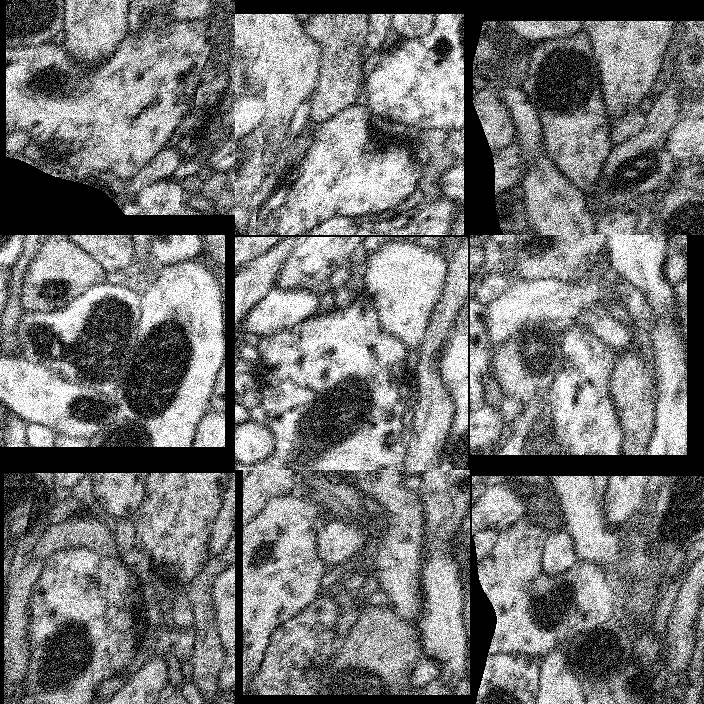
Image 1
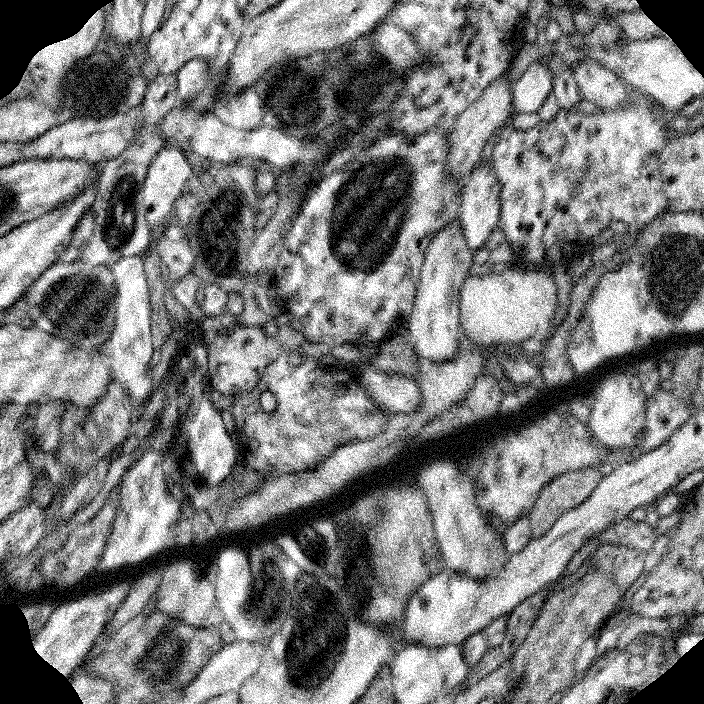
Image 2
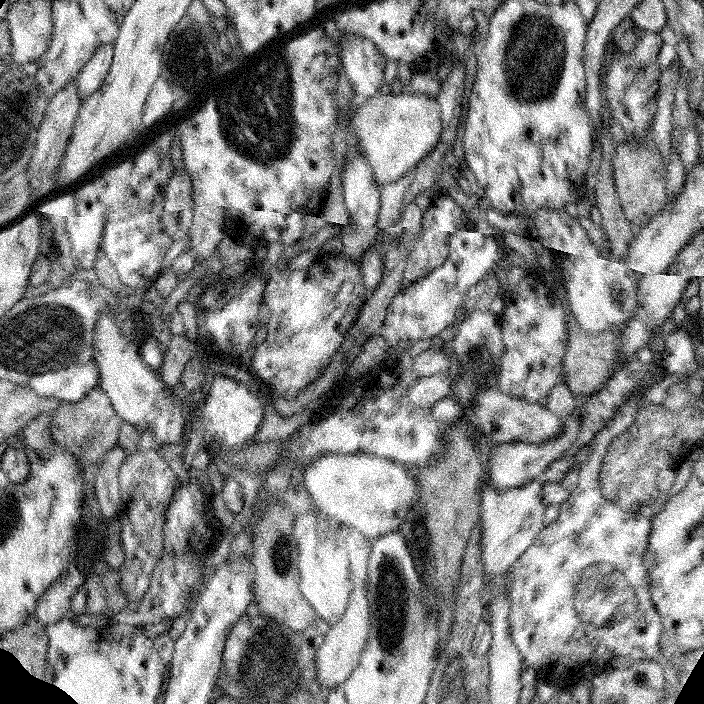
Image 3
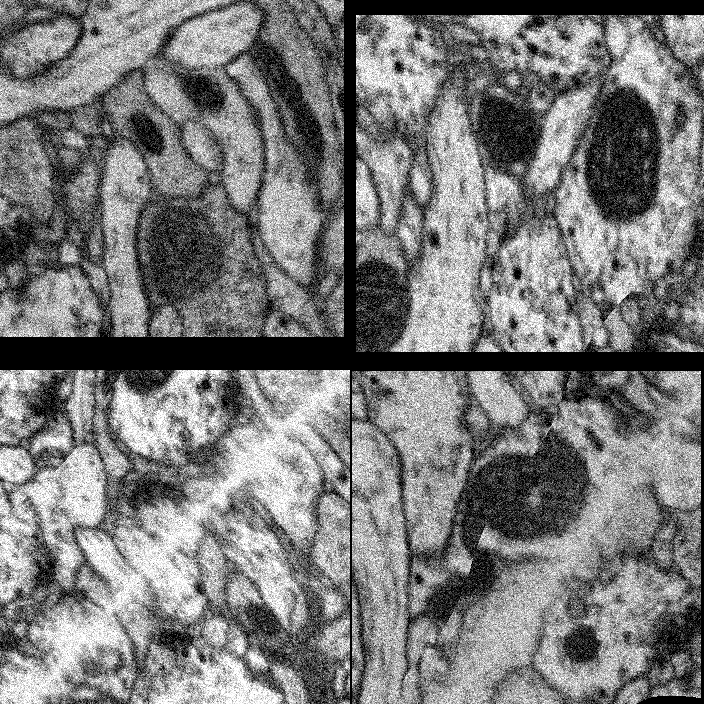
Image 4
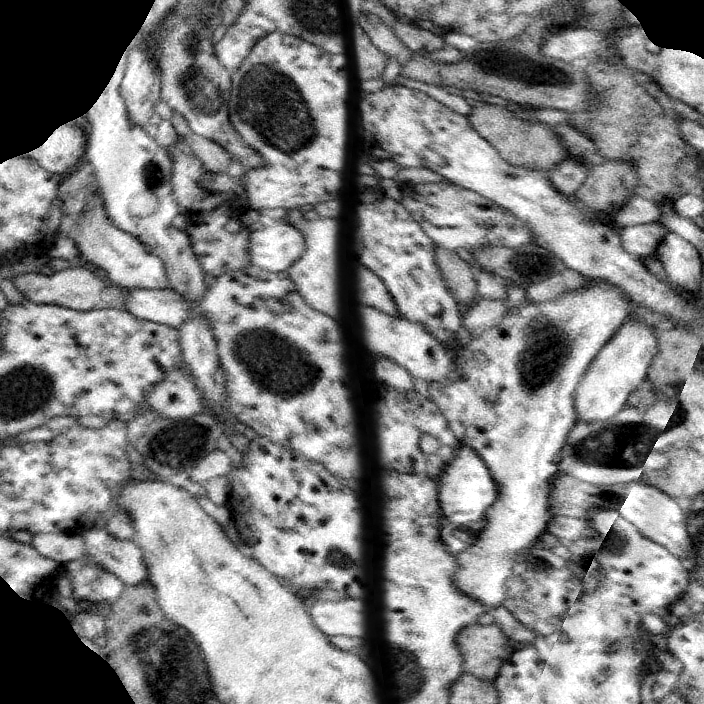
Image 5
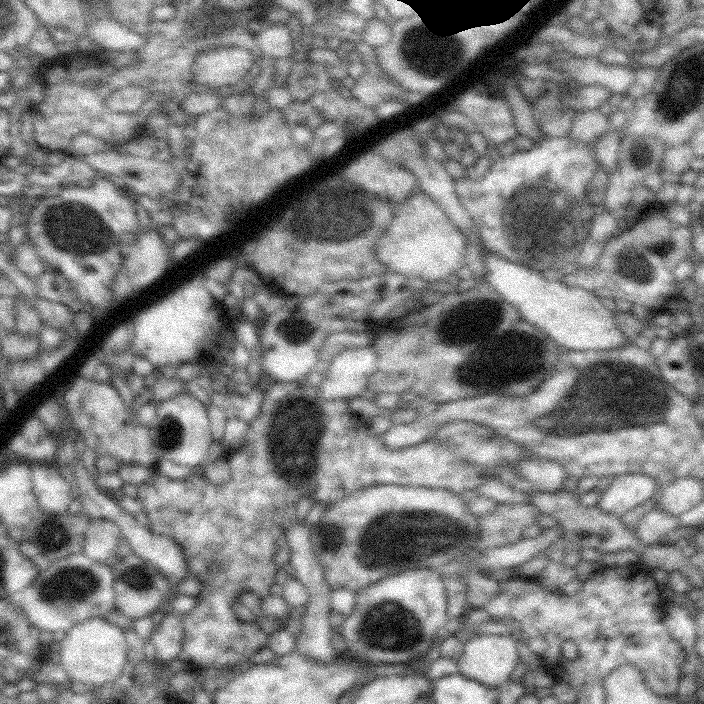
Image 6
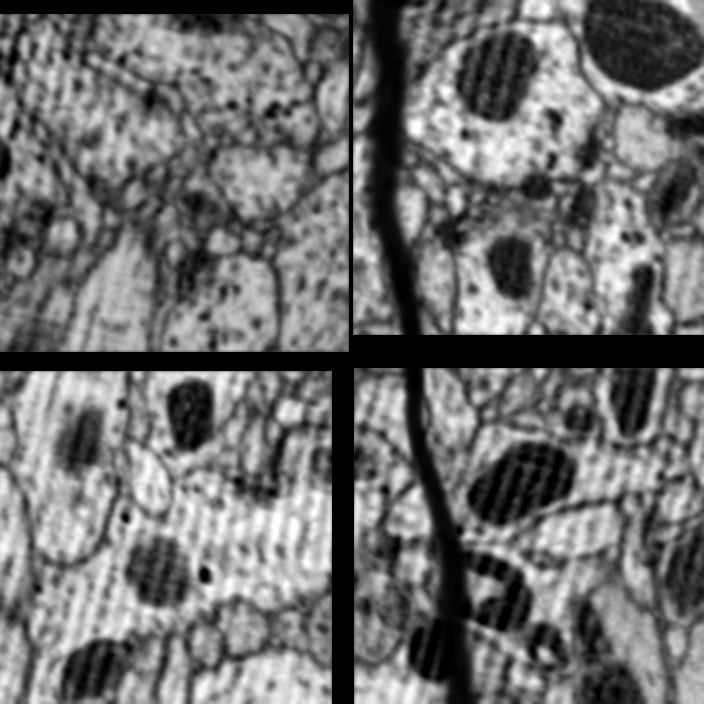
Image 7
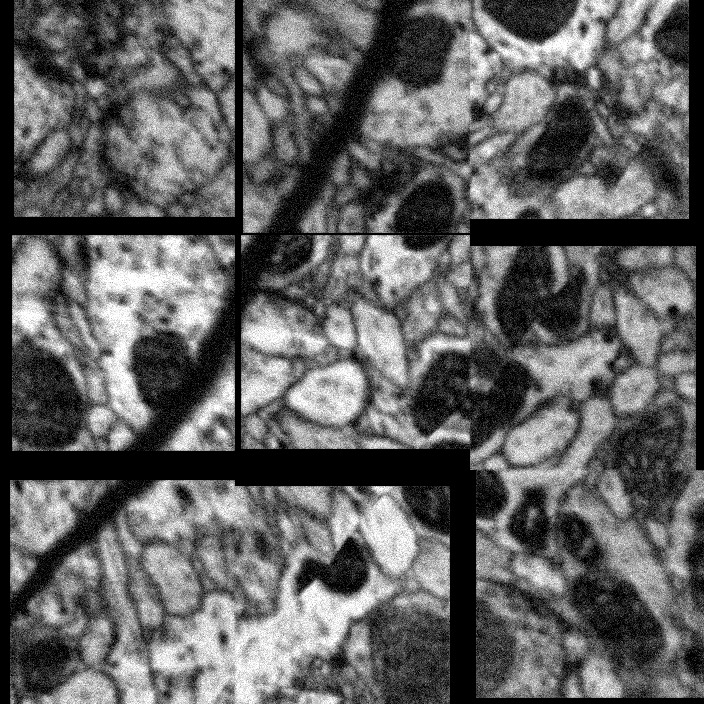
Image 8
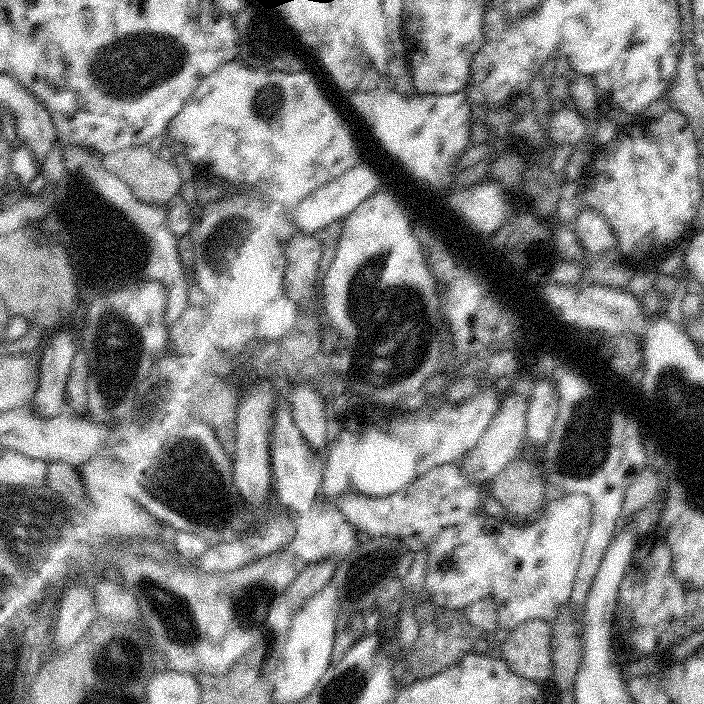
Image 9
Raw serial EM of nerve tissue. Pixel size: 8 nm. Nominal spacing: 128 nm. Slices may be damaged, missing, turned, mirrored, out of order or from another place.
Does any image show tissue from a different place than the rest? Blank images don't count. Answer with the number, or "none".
6

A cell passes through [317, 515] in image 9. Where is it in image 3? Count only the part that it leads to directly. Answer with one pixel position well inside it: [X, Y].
[233, 415]

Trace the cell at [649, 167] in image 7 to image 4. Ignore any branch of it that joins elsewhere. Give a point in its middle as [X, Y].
[282, 375]

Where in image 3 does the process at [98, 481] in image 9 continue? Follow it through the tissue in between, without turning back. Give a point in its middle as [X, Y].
[368, 494]

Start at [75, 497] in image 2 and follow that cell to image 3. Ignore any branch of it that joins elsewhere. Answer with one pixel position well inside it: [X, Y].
[107, 489]

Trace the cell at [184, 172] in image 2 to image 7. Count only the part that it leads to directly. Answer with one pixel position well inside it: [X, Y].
[149, 483]

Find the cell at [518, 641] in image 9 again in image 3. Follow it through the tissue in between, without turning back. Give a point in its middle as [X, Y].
[84, 429]

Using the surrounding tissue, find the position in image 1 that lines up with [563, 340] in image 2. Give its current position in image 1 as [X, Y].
[445, 288]

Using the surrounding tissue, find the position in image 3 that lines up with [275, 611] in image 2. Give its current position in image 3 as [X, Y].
[353, 596]

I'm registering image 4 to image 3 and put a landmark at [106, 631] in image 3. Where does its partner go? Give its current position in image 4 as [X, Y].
[34, 288]

